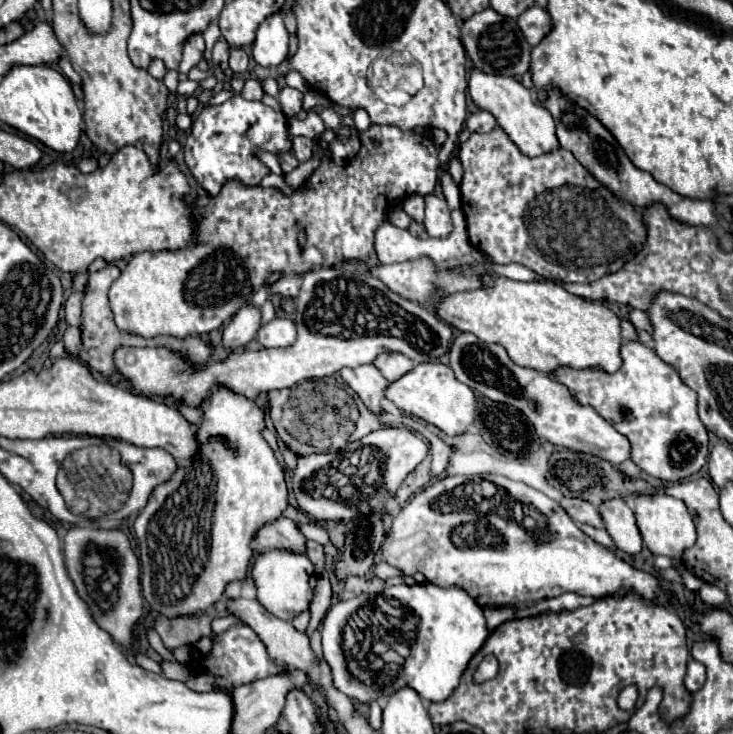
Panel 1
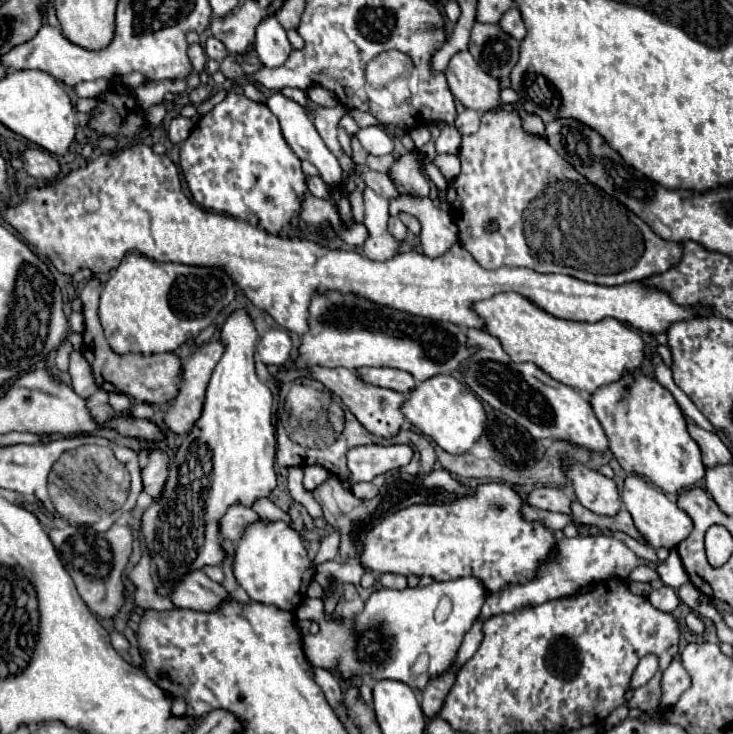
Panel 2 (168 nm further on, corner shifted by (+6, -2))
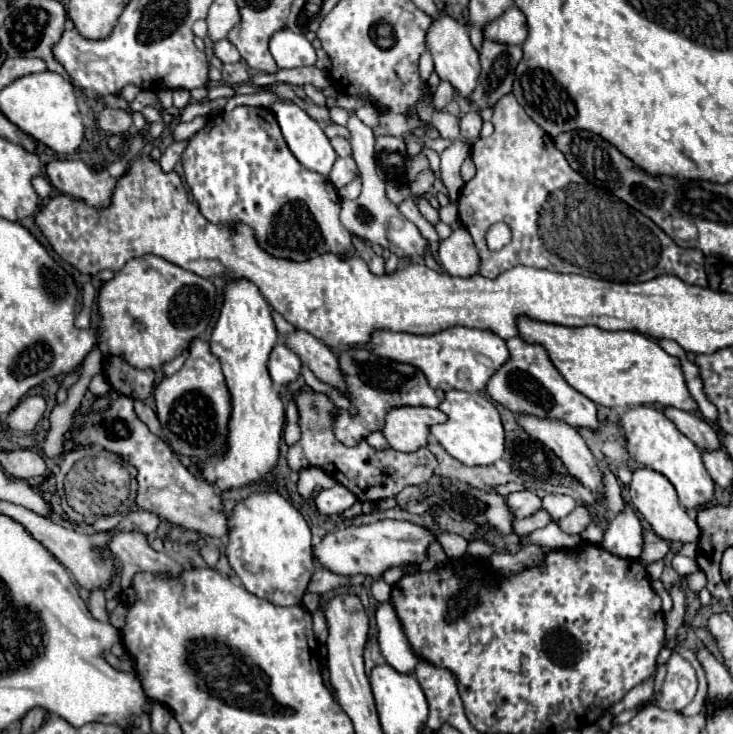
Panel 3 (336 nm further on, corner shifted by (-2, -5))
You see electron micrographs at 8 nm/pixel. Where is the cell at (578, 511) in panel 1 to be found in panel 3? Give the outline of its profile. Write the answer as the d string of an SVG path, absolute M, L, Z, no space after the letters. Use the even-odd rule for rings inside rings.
M520 490L520 492L512 492L512 494L506 494L504 496L506 500L506 506L512 514L518 514L518 518L526 518L530 514L534 514L536 510L542 508L542 500L534 494L534 492L528 492L528 490ZM512 496L512 506L508 506L508 498Z

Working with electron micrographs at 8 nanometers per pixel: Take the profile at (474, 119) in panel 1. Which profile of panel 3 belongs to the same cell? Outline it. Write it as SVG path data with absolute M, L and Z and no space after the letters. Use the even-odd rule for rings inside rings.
M470 110L468 114L462 116L462 120L460 120L462 138L478 138L480 128L482 128L482 118L476 110Z

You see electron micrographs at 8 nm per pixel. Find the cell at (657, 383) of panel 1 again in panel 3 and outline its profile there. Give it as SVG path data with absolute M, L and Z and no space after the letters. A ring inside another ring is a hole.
M654 406L630 408L620 416L620 424L626 432L626 444L628 444L628 452L632 454L632 458L640 466L648 466L664 474L674 484L684 508L700 510L712 502L716 484L702 464L698 446L692 440L688 440L658 408Z

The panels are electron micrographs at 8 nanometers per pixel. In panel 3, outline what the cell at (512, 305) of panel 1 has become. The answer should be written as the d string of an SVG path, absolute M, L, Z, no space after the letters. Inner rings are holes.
M520 318L518 330L526 342L542 344L566 382L600 406L632 408L662 404L692 414L698 410L698 402L690 396L686 386L680 360L666 354L656 340L648 340L648 336L640 332L608 332L598 326L568 328L530 318Z

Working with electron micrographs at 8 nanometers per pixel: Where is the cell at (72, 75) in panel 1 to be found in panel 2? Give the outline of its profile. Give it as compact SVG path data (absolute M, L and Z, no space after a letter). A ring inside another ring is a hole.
M104 79L104 81L90 81L90 83L78 83L78 85L74 85L74 93L78 97L96 97L108 85L110 85L108 79Z

